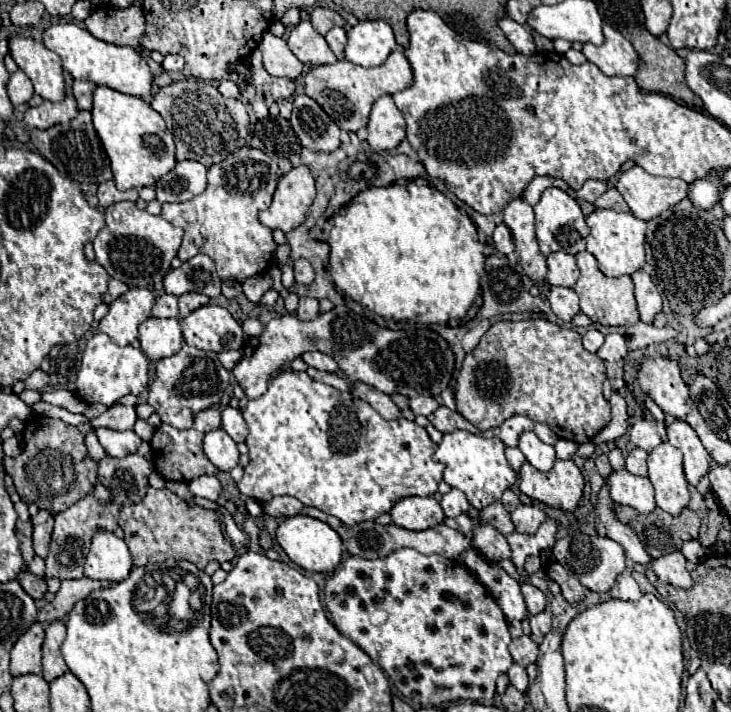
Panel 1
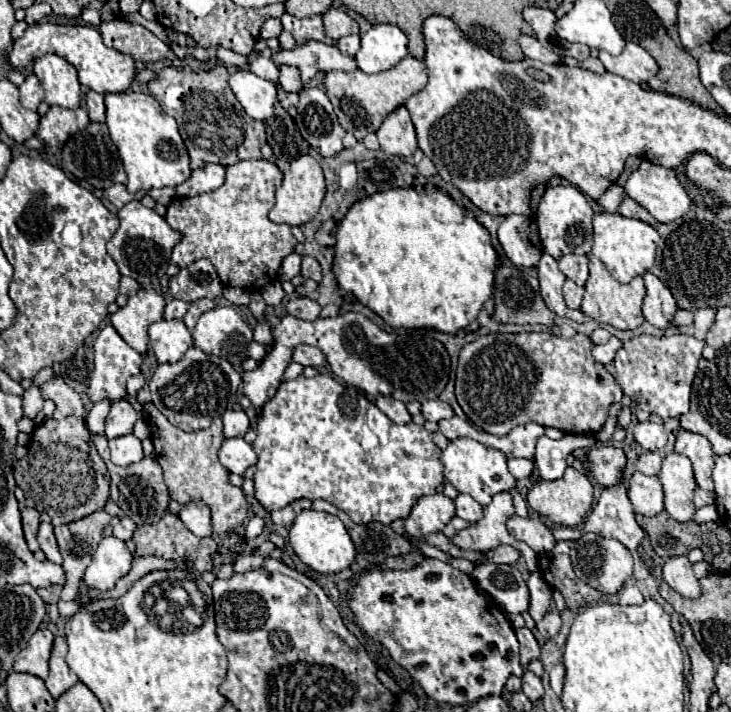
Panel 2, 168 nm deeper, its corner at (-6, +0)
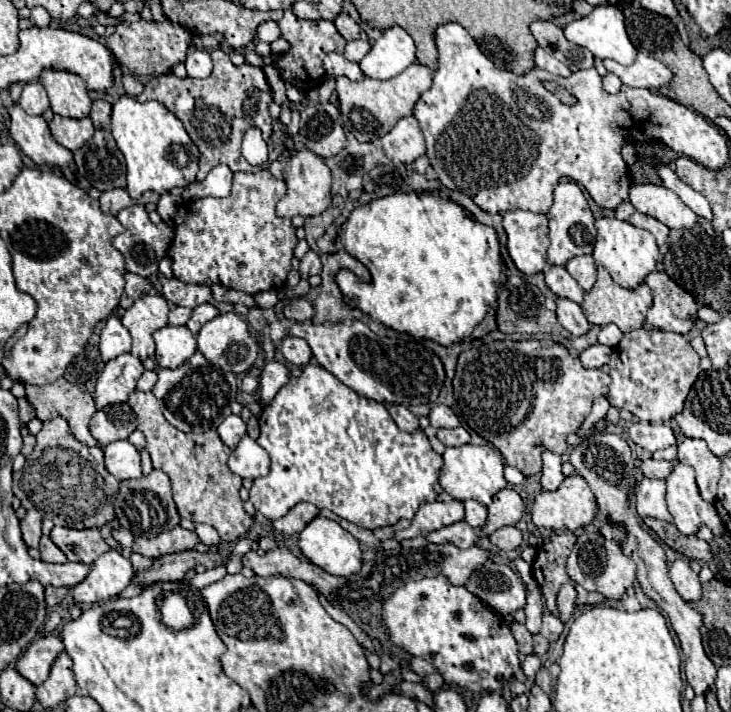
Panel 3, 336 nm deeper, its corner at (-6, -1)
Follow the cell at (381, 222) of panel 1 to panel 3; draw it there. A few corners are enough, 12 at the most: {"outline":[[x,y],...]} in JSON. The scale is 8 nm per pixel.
{"outline":[[431,192],[353,209],[335,275],[373,321],[453,345],[497,301],[495,229]]}

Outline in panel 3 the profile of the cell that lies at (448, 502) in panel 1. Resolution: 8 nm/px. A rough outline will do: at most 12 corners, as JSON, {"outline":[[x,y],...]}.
{"outline":[[473,499],[463,501],[465,521],[473,529],[485,523],[487,509]]}

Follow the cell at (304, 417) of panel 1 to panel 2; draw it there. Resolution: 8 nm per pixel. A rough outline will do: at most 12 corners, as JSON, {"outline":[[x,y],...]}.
{"outline":[[329,374],[263,406],[255,498],[407,518],[441,448]]}

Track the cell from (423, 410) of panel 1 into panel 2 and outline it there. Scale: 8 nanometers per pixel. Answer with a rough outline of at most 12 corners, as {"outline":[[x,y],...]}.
{"outline":[[443,400],[423,404],[429,422],[451,418],[453,408]]}

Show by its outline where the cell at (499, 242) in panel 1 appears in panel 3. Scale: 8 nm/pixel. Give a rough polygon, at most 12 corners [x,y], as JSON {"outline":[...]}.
{"outline":[[509,211],[507,251],[525,275],[547,263],[547,217]]}

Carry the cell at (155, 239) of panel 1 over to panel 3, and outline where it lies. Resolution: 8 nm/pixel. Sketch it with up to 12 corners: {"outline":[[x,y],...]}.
{"outline":[[143,205],[119,211],[113,247],[125,269],[157,275],[173,227],[151,223]]}

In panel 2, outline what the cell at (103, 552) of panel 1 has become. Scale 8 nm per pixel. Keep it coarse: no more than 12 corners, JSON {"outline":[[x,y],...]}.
{"outline":[[115,536],[103,538],[83,584],[111,590],[131,570],[131,552]]}

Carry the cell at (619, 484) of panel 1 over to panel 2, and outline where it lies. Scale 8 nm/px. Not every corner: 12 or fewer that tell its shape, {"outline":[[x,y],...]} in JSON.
{"outline":[[635,472],[629,500],[635,514],[663,510],[663,486],[657,476]]}

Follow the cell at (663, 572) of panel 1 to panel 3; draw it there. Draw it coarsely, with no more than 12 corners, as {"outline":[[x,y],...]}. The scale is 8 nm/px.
{"outline":[[687,559],[669,565],[669,577],[685,601],[701,599],[701,583]]}

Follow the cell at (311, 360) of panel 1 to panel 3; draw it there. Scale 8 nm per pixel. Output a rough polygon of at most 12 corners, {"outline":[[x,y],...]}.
{"outline":[[285,337],[281,353],[295,367],[313,357],[309,343]]}

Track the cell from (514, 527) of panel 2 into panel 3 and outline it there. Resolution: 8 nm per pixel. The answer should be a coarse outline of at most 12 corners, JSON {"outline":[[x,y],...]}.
{"outline":[[515,525],[497,529],[489,539],[503,551],[517,549],[523,533]]}

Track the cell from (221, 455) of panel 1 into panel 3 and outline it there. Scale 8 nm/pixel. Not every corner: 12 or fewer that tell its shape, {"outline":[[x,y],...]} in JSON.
{"outline":[[245,435],[229,455],[229,469],[257,479],[269,471],[269,455]]}

